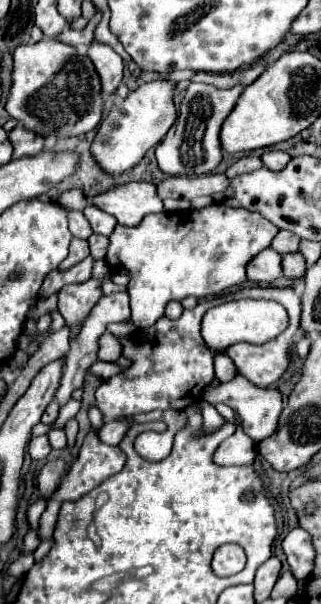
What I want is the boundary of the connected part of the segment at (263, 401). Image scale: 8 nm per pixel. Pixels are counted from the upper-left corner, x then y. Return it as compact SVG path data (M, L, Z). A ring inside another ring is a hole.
M237 374L227 384L220 384L216 387L209 385L205 389L203 400L212 405L224 403L235 410L245 434L253 442L261 442L263 438L269 438L275 432L277 420L279 420L279 414L281 414L281 394L279 394L279 390L275 390L275 388L257 388L247 378L243 378L241 374Z

